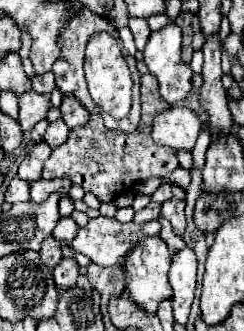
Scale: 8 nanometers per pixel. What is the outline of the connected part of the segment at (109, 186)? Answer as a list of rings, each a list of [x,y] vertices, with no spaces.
[[[152,73],[142,75],[140,79],[140,93],[142,93],[142,119],[134,133],[112,131],[106,129],[100,115],[90,115],[90,121],[82,127],[74,127],[68,135],[68,141],[56,147],[50,159],[44,163],[42,177],[56,179],[68,177],[72,183],[84,187],[84,191],[94,193],[100,201],[110,201],[130,189],[132,185],[146,181],[150,177],[168,177],[178,167],[176,151],[170,147],[160,147],[152,141],[152,119],[156,113],[170,107],[158,91],[158,81]]]

